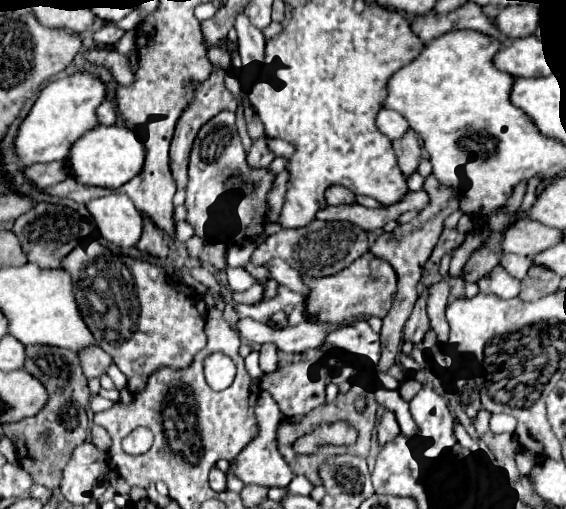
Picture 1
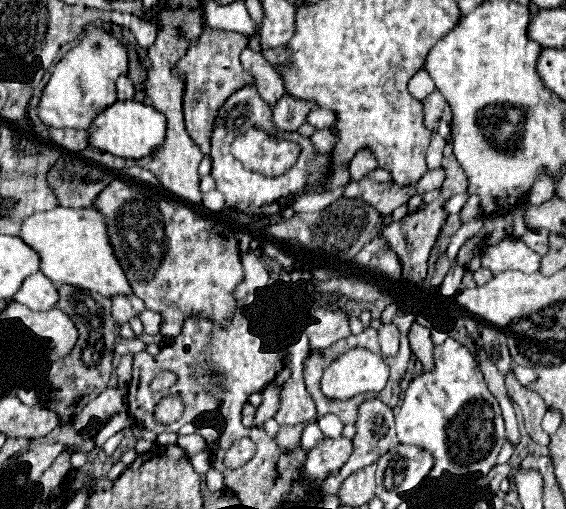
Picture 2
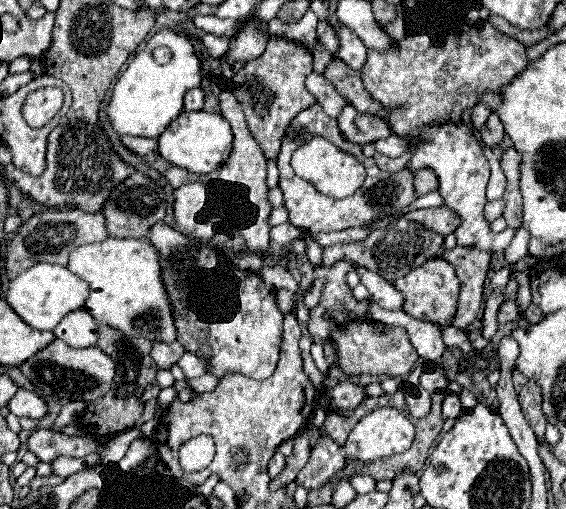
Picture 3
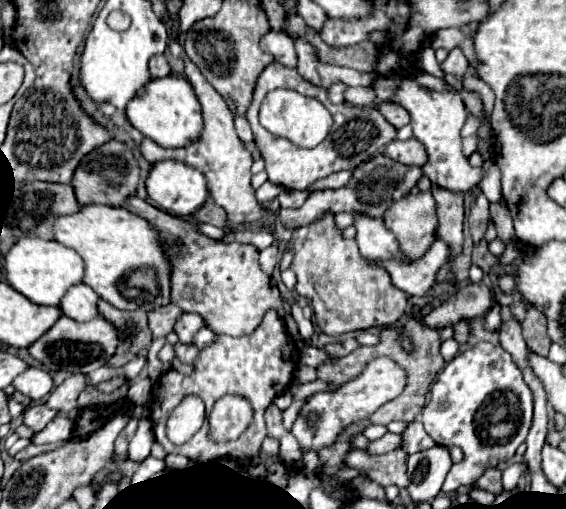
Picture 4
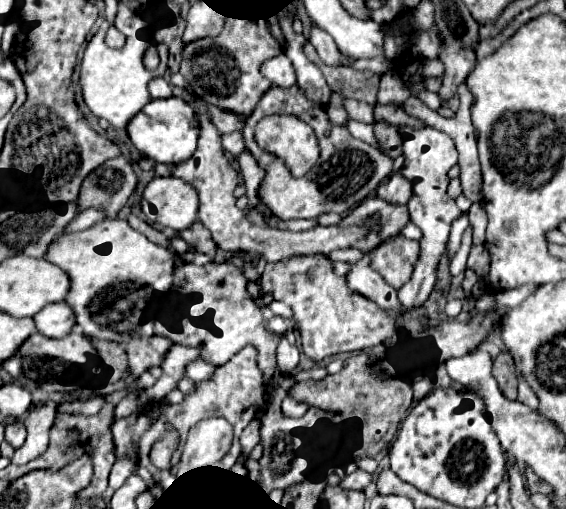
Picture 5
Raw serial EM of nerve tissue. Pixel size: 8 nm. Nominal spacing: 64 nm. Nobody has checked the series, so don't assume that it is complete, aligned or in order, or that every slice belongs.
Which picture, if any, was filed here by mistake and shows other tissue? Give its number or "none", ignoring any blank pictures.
none

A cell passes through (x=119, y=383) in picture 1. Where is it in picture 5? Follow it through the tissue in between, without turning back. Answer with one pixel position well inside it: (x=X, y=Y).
(x=174, y=367)

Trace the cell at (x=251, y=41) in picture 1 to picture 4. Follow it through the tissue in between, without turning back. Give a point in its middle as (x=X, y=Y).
(x=309, y=10)

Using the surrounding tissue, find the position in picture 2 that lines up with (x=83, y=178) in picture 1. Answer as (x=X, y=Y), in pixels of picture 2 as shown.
(x=97, y=149)

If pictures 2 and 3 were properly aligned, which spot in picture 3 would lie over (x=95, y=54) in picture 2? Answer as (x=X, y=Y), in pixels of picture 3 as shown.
(x=162, y=63)

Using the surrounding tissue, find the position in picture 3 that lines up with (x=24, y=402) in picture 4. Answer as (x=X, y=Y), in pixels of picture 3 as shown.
(x=30, y=427)

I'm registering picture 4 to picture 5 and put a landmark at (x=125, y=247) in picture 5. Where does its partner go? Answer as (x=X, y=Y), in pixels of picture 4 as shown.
(x=140, y=230)

